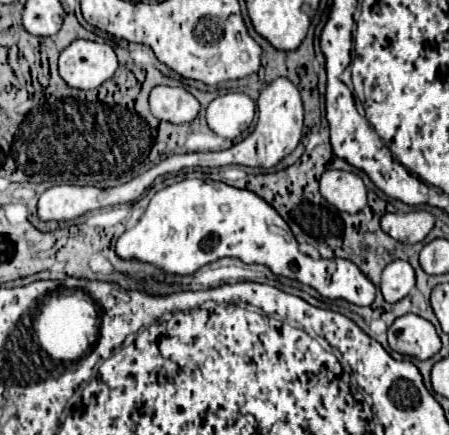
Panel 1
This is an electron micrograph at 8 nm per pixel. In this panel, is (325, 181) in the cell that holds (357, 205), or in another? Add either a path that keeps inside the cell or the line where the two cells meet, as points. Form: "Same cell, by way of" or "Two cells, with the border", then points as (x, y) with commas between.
Same cell, by way of (345, 190)

